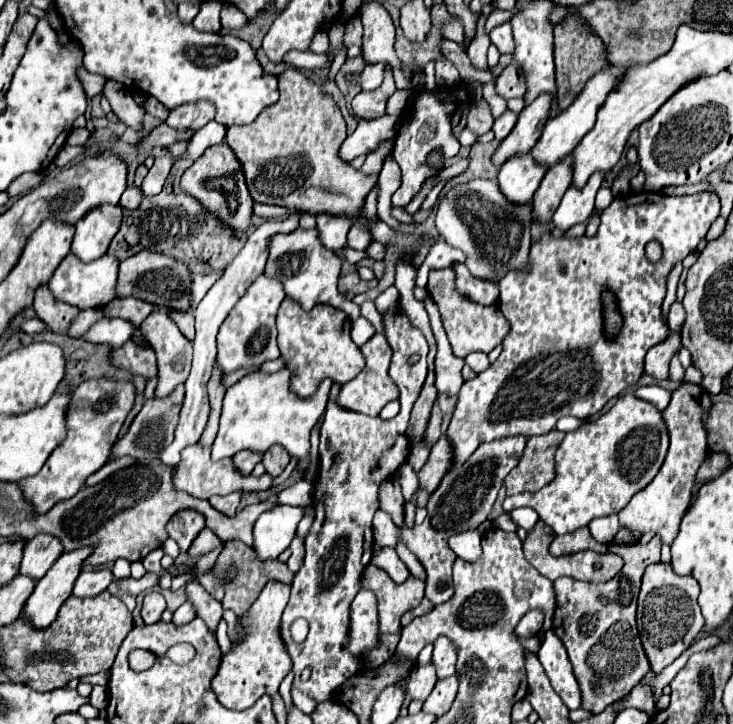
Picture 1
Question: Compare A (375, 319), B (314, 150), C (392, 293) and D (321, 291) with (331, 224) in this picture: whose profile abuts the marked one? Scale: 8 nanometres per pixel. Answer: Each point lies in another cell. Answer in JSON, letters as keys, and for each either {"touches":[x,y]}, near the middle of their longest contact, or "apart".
{"A":"apart","B":{"touches":[337,215]},"C":"apart","D":{"touches":[323,244]}}

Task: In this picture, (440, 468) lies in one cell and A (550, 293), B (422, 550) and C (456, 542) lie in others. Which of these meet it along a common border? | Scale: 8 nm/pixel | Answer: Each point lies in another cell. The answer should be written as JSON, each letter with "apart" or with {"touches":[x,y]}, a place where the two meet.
{"A":{"touches":[450,448]},"B":{"touches":[442,477]},"C":"apart"}

